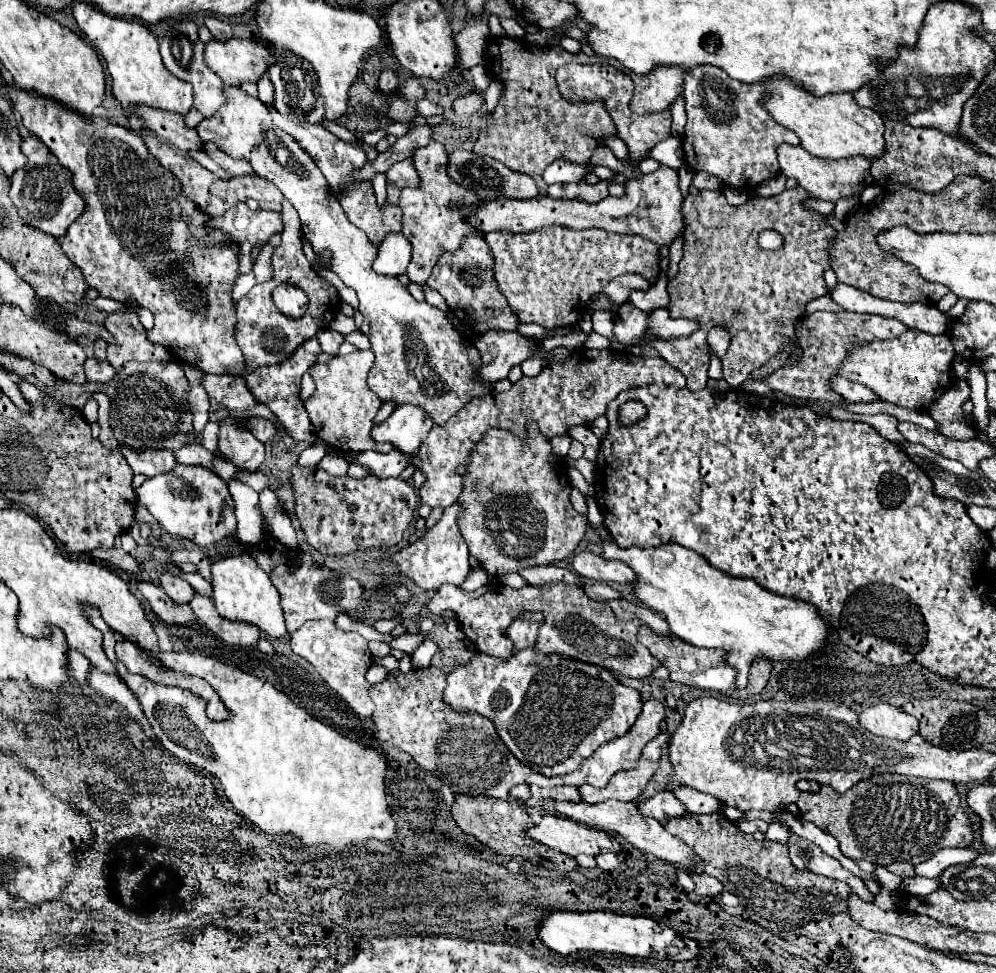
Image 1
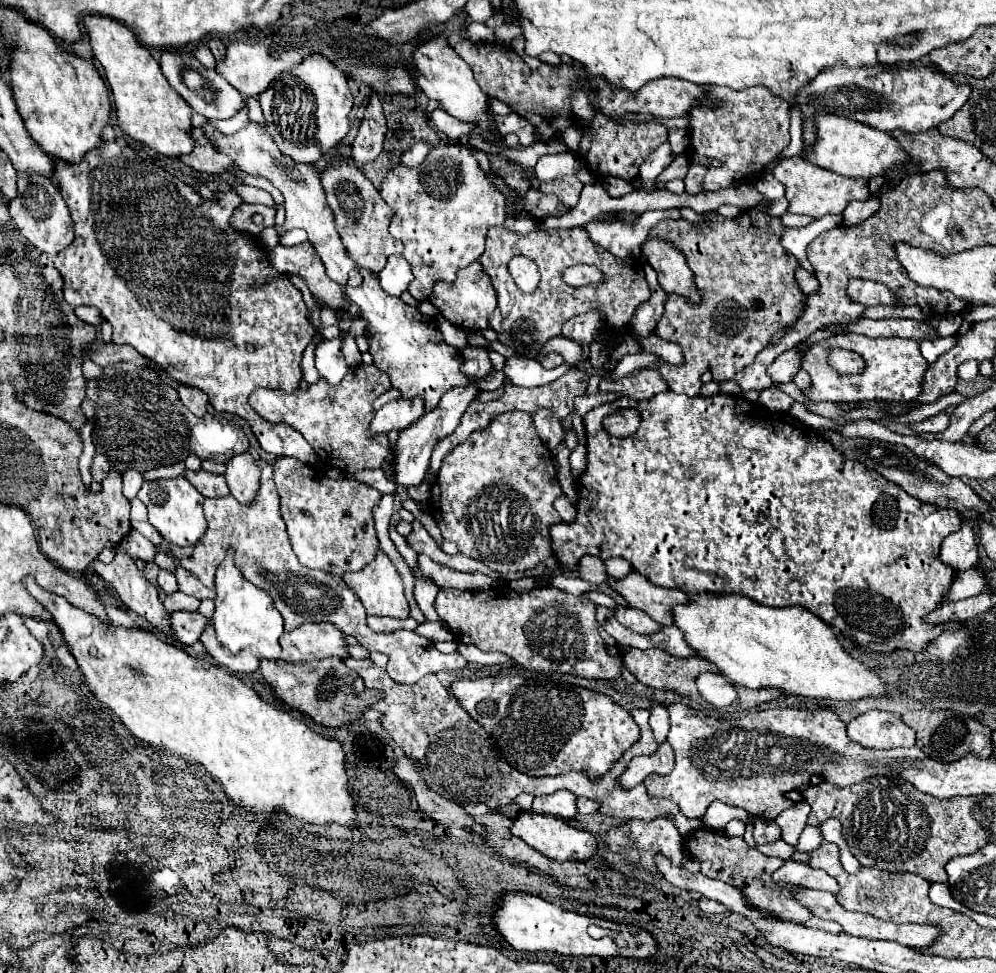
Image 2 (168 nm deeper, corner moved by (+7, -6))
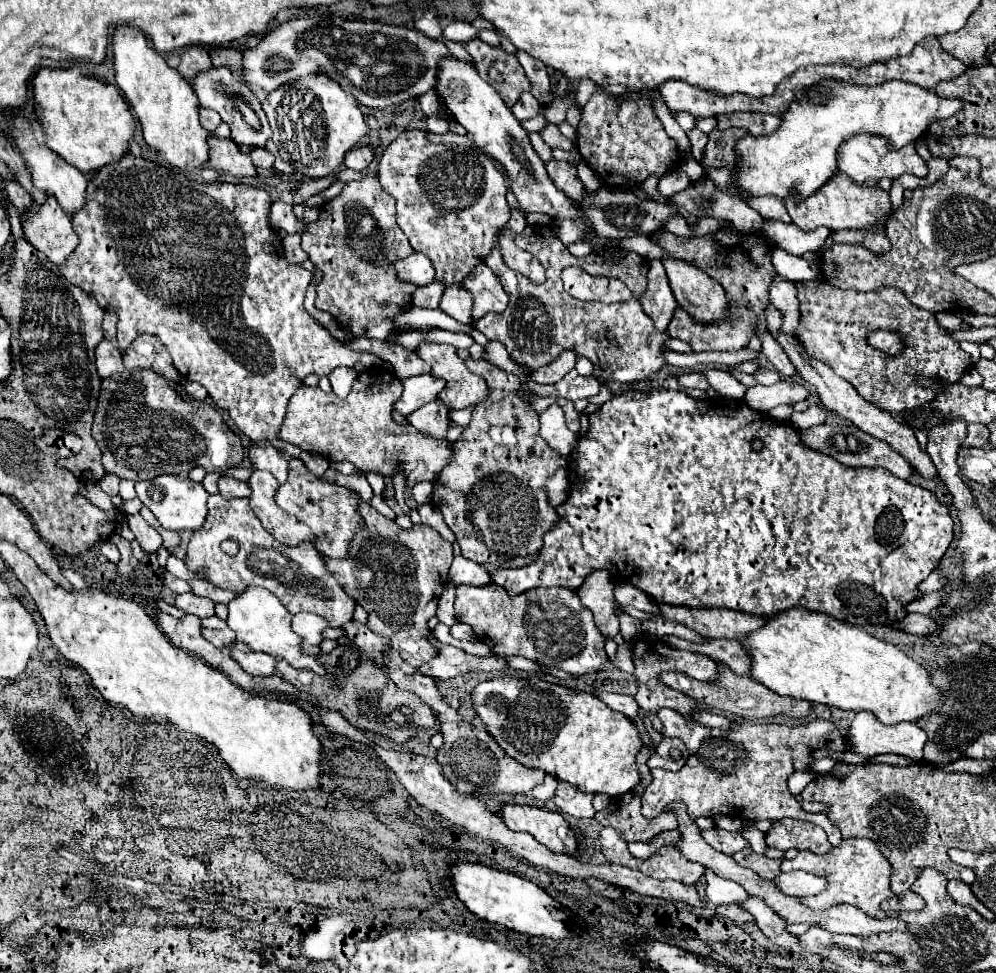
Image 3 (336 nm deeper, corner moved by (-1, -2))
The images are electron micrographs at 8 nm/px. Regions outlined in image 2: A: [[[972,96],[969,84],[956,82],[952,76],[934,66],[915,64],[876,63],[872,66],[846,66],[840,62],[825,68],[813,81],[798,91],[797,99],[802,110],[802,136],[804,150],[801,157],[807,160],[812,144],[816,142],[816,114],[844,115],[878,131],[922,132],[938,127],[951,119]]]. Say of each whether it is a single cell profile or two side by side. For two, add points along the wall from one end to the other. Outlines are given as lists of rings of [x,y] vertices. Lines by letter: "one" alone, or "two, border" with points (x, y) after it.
A: one

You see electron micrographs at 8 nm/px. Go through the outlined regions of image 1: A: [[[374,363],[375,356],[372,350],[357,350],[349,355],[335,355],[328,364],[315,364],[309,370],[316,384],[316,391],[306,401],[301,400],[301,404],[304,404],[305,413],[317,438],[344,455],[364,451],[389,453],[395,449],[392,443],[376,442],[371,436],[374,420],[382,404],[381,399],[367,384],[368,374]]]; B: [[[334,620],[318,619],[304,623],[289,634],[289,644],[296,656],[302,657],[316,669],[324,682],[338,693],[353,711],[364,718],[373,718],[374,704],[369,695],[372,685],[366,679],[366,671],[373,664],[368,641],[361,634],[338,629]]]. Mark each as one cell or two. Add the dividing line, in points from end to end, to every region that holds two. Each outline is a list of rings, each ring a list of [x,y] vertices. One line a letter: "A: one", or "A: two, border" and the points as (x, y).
A: one
B: one

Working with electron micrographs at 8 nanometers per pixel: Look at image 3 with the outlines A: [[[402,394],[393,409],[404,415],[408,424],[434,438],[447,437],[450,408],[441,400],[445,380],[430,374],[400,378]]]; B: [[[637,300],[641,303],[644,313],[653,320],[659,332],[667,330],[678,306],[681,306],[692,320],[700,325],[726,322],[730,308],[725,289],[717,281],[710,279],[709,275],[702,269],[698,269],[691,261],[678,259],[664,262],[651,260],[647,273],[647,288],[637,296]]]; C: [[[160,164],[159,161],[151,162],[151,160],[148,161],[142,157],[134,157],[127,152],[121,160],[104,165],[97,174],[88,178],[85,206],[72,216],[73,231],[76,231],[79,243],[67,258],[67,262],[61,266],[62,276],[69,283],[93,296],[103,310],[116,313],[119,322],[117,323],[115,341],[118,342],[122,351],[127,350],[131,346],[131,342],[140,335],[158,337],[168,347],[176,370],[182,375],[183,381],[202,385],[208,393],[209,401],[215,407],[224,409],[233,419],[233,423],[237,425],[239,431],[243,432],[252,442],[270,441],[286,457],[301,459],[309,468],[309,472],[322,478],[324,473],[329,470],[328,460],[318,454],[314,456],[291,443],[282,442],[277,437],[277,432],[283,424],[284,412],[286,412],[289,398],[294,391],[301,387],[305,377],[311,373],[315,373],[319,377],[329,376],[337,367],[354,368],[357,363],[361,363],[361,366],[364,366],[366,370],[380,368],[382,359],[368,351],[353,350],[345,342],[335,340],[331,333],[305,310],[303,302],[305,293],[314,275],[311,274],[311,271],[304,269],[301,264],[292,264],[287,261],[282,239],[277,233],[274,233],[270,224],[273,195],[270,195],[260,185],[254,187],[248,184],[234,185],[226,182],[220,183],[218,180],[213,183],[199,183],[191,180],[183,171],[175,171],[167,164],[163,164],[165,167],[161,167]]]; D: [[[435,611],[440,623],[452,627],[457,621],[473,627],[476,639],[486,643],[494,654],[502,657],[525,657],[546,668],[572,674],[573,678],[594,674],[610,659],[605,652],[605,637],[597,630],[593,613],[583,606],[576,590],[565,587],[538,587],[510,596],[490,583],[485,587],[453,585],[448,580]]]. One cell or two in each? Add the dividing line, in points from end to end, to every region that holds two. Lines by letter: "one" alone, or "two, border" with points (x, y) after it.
A: two, border (440, 398), (437, 397), (404, 416)
B: two, border (663, 262), (662, 265), (667, 282), (678, 305)
C: one
D: two, border (456, 586), (453, 609), (457, 620)

